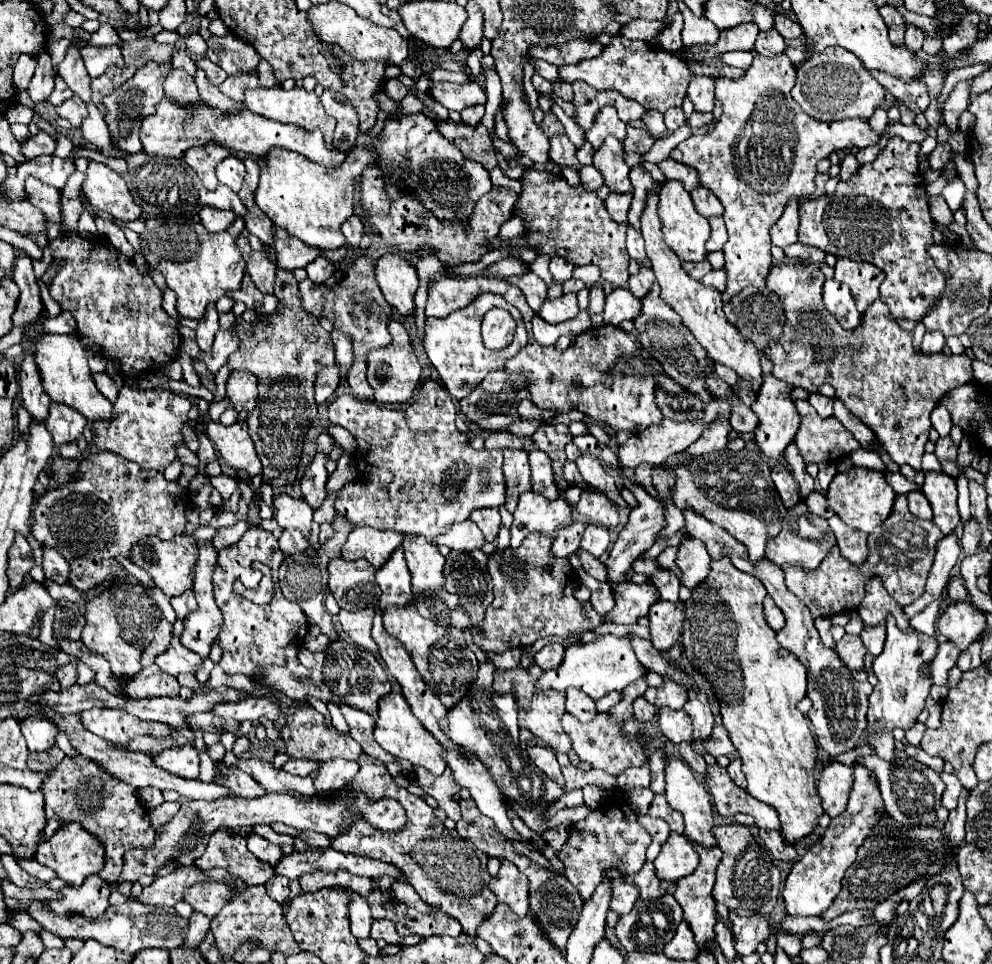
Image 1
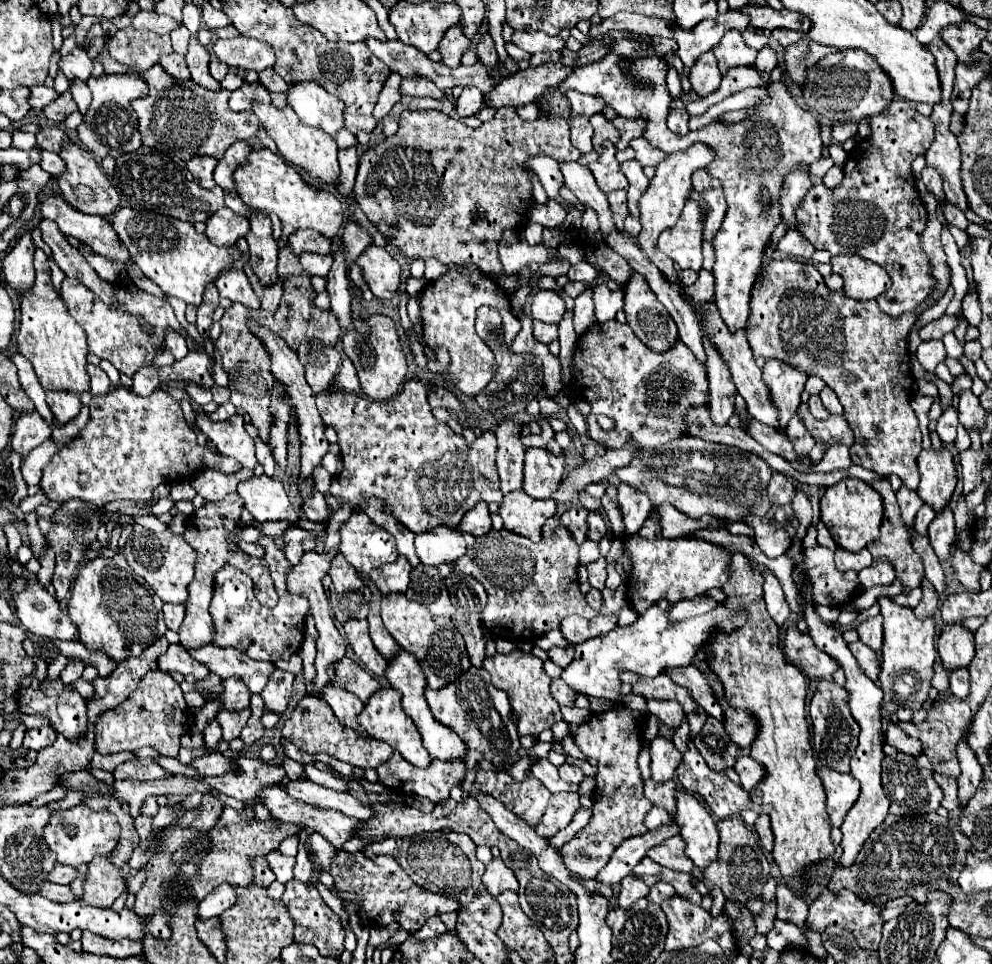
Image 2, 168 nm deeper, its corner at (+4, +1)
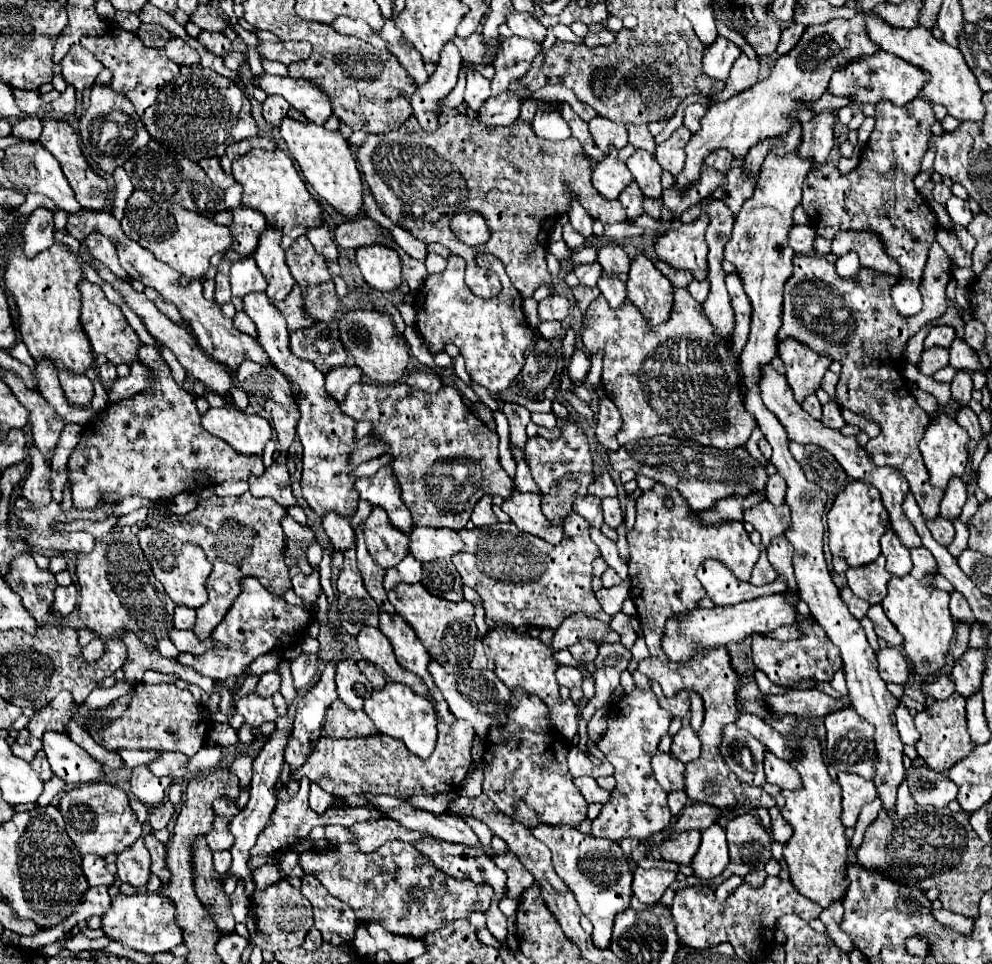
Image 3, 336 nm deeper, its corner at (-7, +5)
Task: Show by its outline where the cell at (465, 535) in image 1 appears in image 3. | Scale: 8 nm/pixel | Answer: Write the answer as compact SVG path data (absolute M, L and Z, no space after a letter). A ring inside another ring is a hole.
M415 527L411 533L409 553L419 561L449 559L463 549L463 541L453 529L429 529Z

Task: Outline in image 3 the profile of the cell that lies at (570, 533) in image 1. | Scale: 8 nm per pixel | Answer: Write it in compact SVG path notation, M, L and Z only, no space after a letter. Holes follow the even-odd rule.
M585 495L579 497L575 501L575 513L579 513L583 519L589 521L589 525L593 527L601 527L603 525L603 511L601 511L601 499L593 497L593 495Z

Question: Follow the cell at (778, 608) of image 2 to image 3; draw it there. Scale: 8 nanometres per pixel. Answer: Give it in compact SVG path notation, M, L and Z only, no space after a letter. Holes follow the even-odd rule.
M777 537L777 539L771 541L771 545L767 547L767 555L769 555L771 565L777 569L777 573L787 577L789 589L797 589L795 575L793 575L793 565L791 565L791 557L793 557L791 543L789 543L785 537Z

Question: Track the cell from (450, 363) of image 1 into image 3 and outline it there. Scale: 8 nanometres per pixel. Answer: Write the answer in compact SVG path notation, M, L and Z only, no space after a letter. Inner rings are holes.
M481 253L477 257L477 265L489 267L489 271L497 273L503 287L501 293L491 299L481 299L473 295L463 281L465 261L457 255L451 255L447 259L447 267L437 275L429 275L415 293L413 301L413 309L417 311L415 329L419 331L425 343L457 345L459 353L465 359L471 381L483 385L491 395L499 395L521 373L525 353L533 345L535 337L521 309L523 297L509 281L503 263L495 255Z

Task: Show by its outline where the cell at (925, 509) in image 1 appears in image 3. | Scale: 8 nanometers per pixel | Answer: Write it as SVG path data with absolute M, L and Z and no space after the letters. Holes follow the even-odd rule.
M939 517L939 519L929 521L929 523L927 523L927 527L929 527L929 531L931 531L933 539L935 539L939 545L949 547L949 543L951 543L951 541L953 541L953 537L955 537L955 529L953 529L951 521L947 521L947 519Z

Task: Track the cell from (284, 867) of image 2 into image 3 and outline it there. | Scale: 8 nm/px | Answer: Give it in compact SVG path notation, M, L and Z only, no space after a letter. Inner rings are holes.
M389 841L373 853L363 853L363 851L359 851L357 845L345 843L339 847L331 847L331 851L323 851L323 853L307 851L299 857L299 861L301 861L301 867L305 869L305 873L319 877L319 881L327 887L327 891L331 895L335 895L337 899L351 905L351 909L355 911L359 921L381 923L389 933L397 933L397 935L425 937L427 933L441 929L443 919L445 919L445 923L451 923L457 919L467 919L467 915L471 911L485 913L495 897L495 891L491 891L491 885L477 885L469 879L453 879L447 873L439 871L429 861L429 857L425 861L423 855L415 847L401 843L401 841Z

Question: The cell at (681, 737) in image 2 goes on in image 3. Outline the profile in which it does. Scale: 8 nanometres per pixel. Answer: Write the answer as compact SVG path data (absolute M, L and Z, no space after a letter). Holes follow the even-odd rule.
M691 691L691 721L689 725L699 731L701 723L703 723L703 715L705 715L705 709L703 709L703 699L699 697L699 693Z

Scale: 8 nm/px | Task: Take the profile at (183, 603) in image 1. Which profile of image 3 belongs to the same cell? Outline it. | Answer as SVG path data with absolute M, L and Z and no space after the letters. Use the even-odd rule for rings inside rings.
M175 607L175 615L173 615L173 623L177 629L191 629L195 625L195 609L189 607Z

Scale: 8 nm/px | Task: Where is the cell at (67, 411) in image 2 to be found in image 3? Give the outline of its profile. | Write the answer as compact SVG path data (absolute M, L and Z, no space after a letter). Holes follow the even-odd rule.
M65 369L59 371L59 381L65 391L65 397L71 405L77 407L87 407L93 399L93 383L89 381L87 375L75 375L67 373Z

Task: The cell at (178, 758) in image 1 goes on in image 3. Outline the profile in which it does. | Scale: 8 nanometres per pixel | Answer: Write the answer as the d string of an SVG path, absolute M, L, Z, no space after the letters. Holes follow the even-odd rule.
M139 765L131 771L131 791L141 803L149 807L165 801L171 783L173 777L157 777L145 765Z

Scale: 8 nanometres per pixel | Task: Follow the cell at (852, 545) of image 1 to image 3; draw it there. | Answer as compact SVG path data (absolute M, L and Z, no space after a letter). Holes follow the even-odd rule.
M883 555L875 563L865 565L861 569L847 569L847 585L851 587L851 591L857 597L869 601L871 605L883 601L883 597L887 593L887 581L891 577L893 575L889 575L885 569Z

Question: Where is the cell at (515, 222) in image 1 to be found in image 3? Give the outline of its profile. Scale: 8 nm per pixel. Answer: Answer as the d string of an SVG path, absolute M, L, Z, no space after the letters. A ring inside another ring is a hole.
M429 253L427 259L425 259L425 265L427 265L429 273L441 273L445 269L447 261L441 255L437 255L437 253Z

